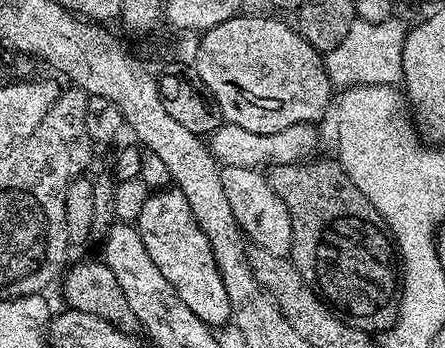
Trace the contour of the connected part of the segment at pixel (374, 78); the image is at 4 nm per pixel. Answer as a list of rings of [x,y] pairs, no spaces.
[[[397,18],[383,22],[363,22],[356,20],[347,30],[343,42],[335,50],[324,53],[325,69],[329,83],[334,89],[344,90],[360,84],[396,85],[404,77],[403,46],[405,45],[406,25],[401,25]]]

